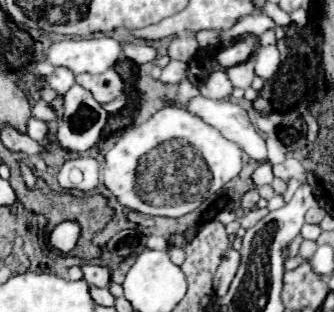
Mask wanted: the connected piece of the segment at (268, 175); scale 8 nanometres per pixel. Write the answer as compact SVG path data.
M262 163L256 171L254 171L254 175L252 175L252 181L260 187L260 185L266 185L266 183L272 183L272 179L274 179L274 175L272 175L272 167L268 165L268 163Z

